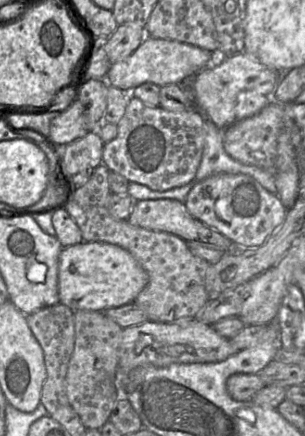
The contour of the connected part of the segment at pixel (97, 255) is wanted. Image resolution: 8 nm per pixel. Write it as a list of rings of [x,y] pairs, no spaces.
[[[81,242],[61,250],[58,264],[59,302],[73,311],[104,311],[134,302],[148,282],[148,274],[124,248],[104,242]]]

